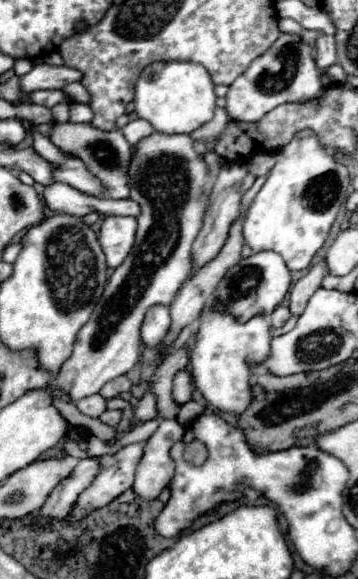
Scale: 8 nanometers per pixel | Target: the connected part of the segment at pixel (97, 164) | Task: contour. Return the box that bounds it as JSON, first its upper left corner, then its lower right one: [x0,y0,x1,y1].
[50,122,132,198]

